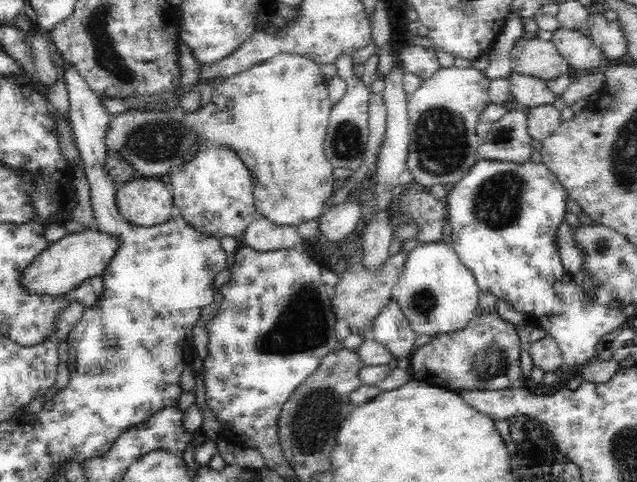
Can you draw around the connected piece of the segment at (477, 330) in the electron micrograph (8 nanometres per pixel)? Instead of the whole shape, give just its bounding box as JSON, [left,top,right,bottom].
[409,311,522,391]

